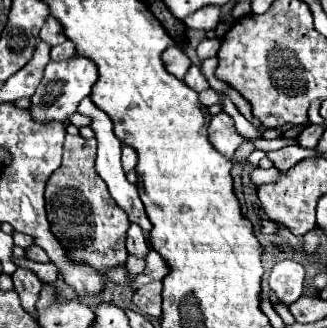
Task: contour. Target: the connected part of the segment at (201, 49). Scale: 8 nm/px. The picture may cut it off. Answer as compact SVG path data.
M203 39L201 45L197 47L197 57L199 57L199 61L205 61L205 59L209 59L209 57L215 57L217 51L219 51L219 45L221 45L219 39Z

